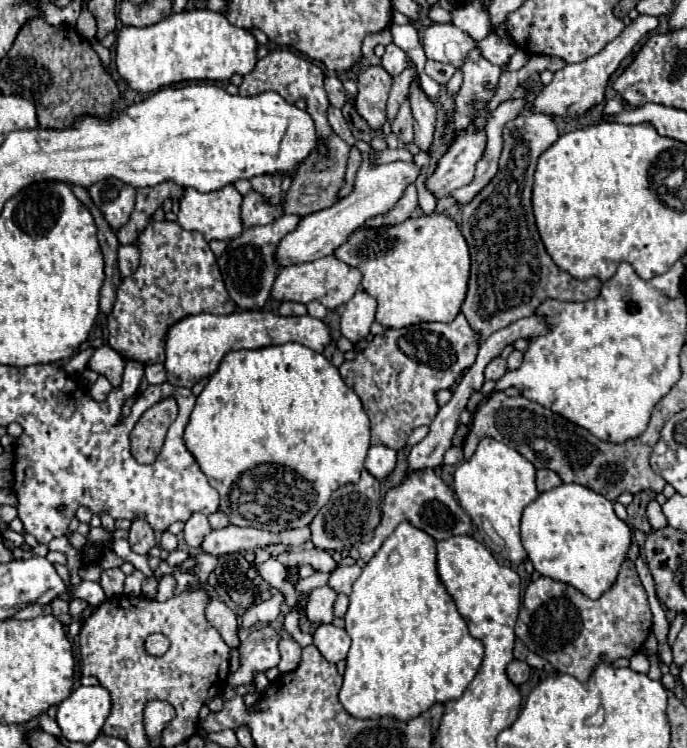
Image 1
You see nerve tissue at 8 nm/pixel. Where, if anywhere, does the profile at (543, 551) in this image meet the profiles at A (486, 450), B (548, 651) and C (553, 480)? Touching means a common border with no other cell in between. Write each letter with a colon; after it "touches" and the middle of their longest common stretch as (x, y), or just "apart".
A: touches (519, 526)
B: touches (581, 591)
C: touches (552, 488)

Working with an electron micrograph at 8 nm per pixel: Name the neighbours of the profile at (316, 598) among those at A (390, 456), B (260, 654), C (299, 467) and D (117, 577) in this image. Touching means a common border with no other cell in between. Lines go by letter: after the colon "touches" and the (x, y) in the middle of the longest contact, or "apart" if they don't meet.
A: apart
B: apart
C: apart
D: apart

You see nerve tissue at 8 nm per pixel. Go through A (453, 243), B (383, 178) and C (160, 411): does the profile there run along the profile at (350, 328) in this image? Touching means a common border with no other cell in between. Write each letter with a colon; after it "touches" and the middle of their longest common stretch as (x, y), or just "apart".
A: touches (372, 297)
B: apart
C: apart

